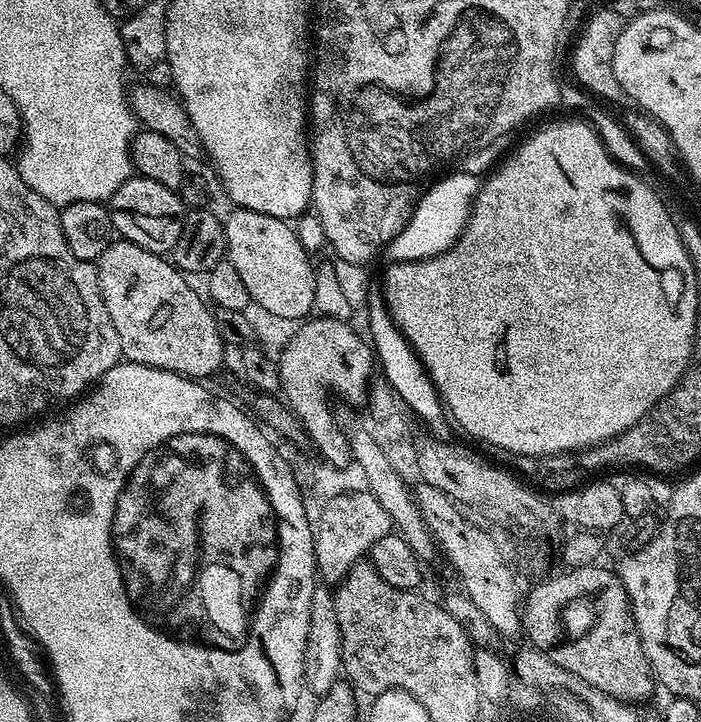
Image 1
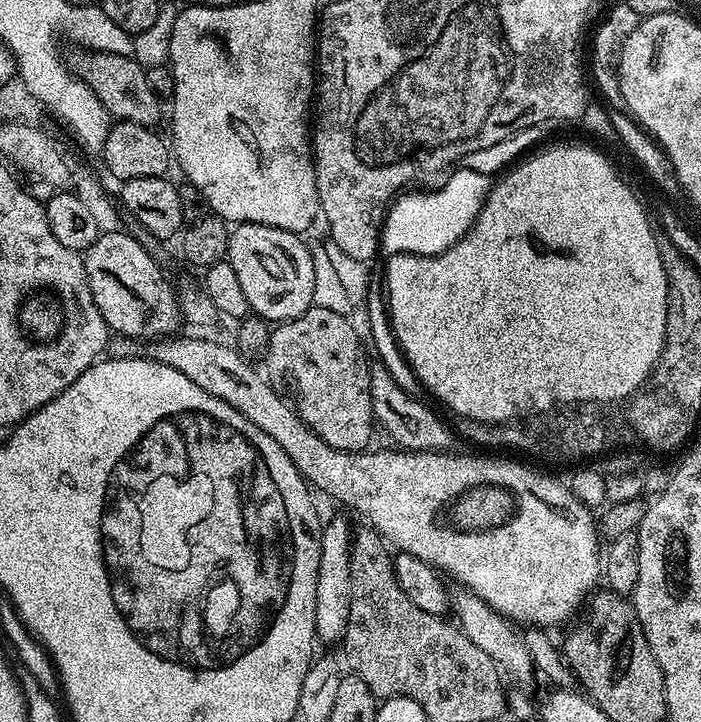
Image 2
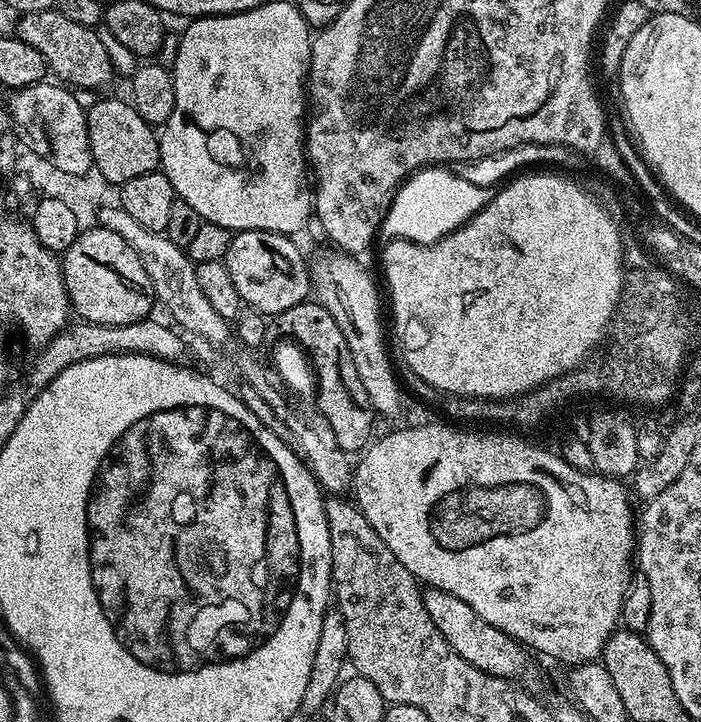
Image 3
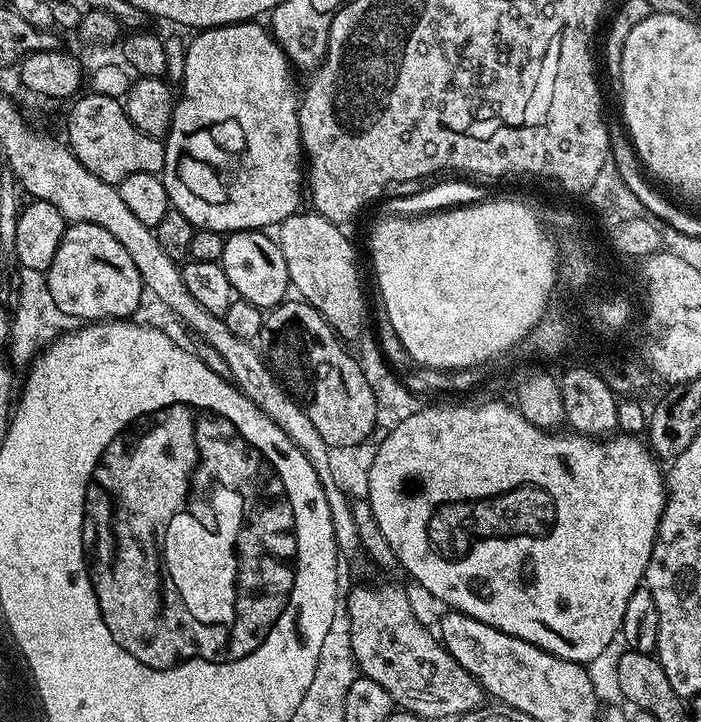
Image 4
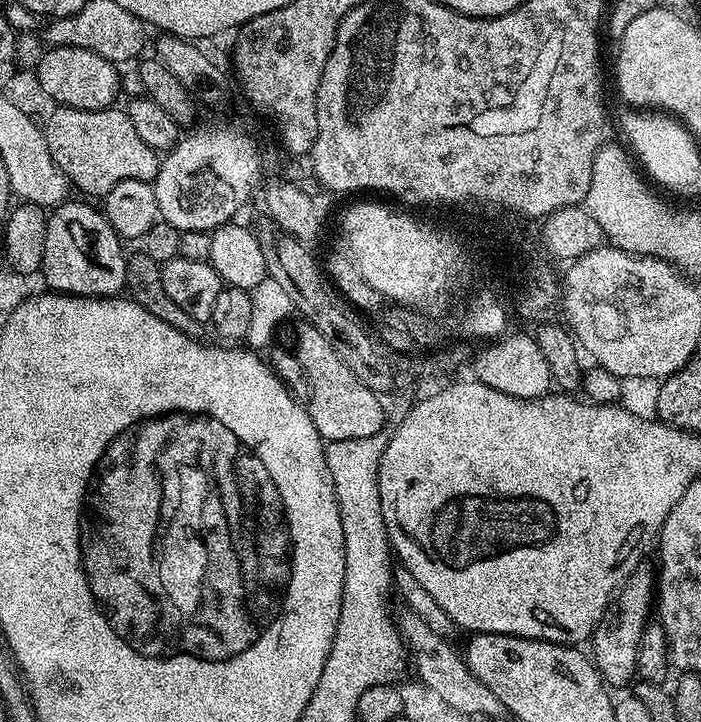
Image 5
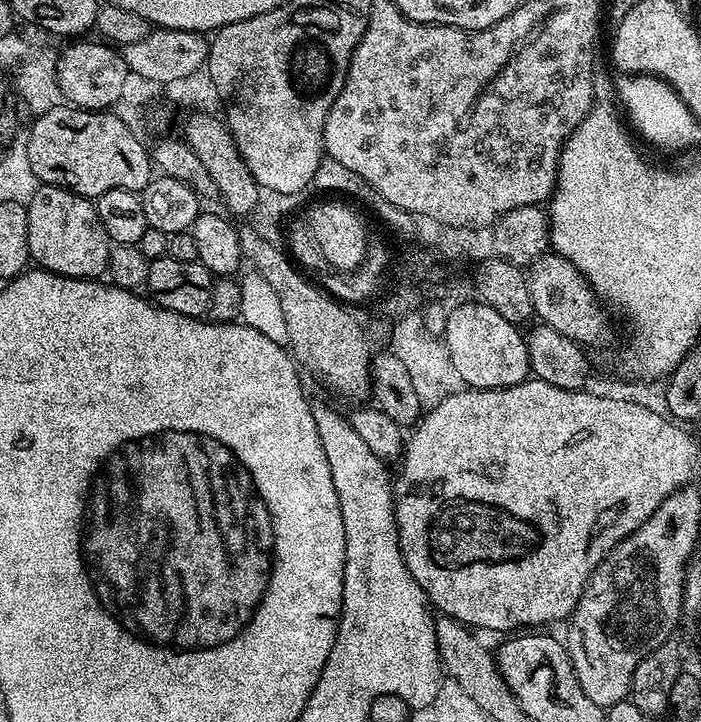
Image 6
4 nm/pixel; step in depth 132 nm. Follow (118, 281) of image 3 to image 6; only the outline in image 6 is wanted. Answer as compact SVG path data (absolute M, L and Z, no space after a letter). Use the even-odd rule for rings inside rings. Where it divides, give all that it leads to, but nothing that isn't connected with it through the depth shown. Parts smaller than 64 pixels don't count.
M40 184L28 205L28 255L33 265L45 272L57 272L79 280L95 280L103 277L108 270L108 259L112 249L106 230L96 213L96 205L87 196L79 196L53 184Z

